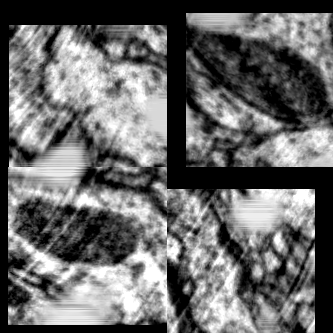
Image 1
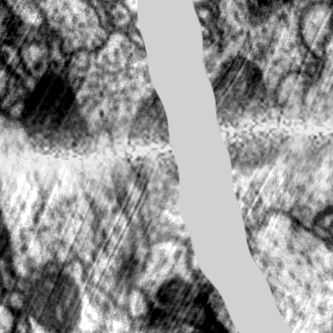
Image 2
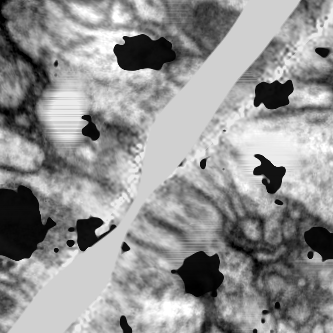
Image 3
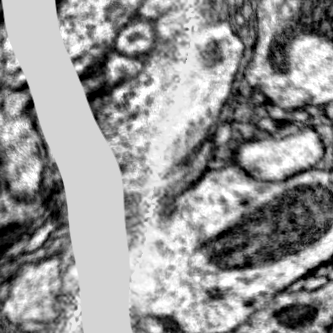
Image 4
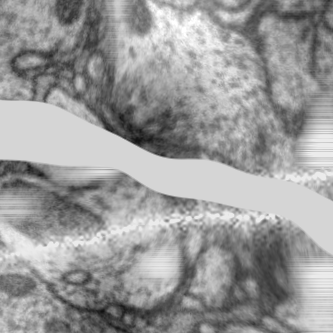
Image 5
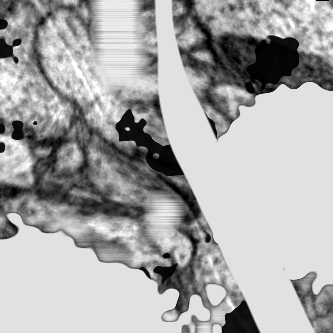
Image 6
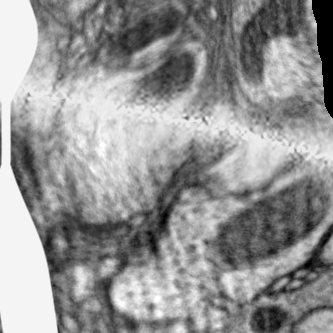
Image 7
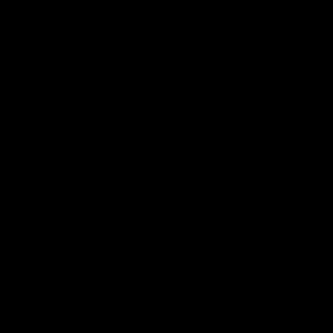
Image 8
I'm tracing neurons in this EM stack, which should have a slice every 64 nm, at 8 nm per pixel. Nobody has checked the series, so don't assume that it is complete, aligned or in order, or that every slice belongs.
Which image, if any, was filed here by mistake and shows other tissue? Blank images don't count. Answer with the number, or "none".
2

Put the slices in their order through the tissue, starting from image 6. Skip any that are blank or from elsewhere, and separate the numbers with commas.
6, 1, 3, 4, 5, 7

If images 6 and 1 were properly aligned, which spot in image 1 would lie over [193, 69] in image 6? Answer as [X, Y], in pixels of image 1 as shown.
[155, 70]

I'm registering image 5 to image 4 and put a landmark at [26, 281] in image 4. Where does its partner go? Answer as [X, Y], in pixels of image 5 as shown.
[226, 270]

